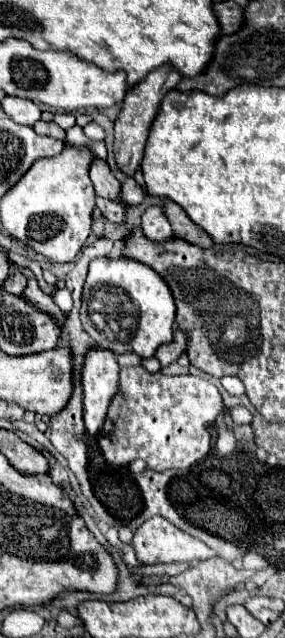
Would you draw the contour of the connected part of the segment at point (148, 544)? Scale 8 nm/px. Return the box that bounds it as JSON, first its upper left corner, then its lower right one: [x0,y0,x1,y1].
[133,517,217,565]

